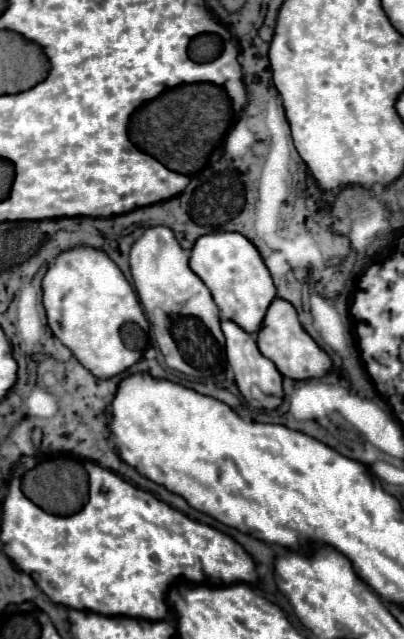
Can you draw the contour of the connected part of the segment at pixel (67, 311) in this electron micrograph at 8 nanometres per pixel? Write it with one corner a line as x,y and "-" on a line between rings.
73,246
73,250
59,252
47,268
41,288
49,328
95,376
111,378
121,374
143,356
149,322
131,284
103,250

